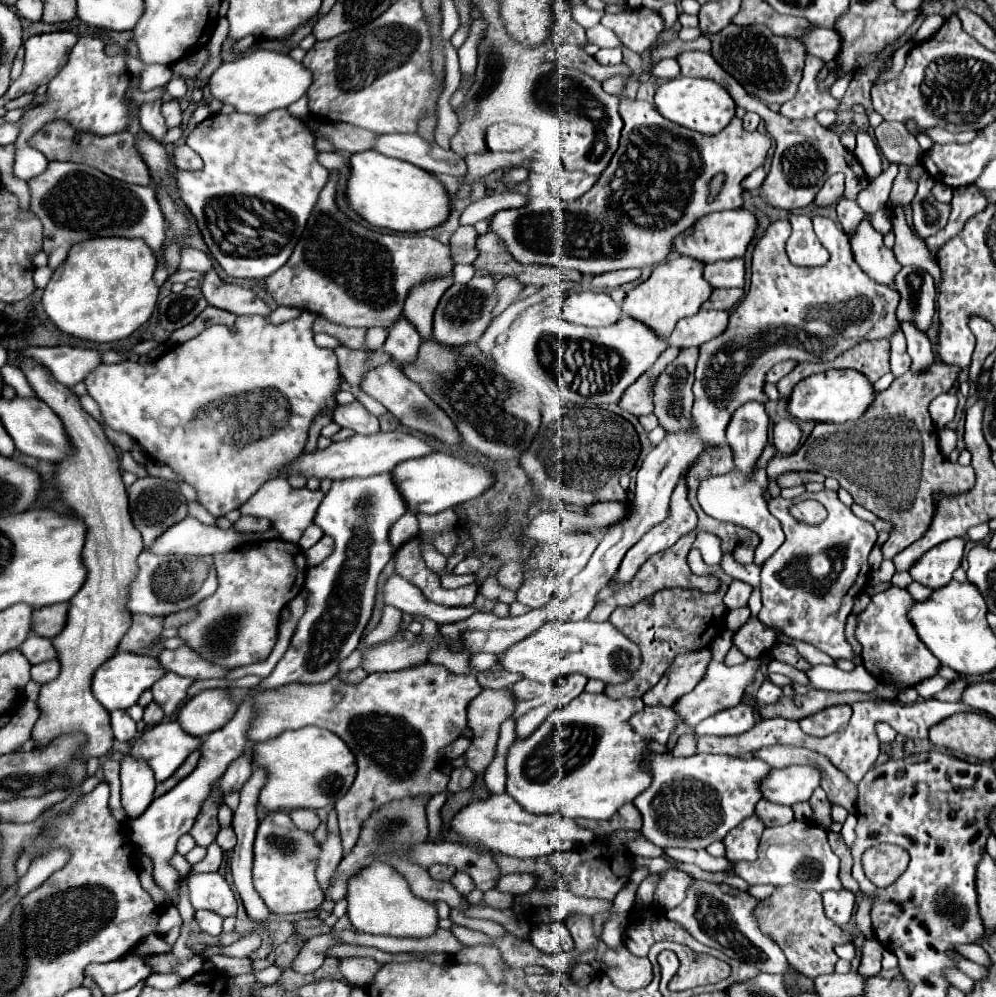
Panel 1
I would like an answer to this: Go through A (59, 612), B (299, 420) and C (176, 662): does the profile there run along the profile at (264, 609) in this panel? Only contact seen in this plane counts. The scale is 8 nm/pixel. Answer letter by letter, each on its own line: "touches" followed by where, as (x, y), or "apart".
A: apart
B: apart
C: touches (205, 658)

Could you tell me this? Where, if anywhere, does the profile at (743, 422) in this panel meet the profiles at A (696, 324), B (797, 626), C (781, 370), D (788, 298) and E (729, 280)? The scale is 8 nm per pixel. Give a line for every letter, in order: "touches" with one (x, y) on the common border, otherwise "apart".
A: apart
B: touches (782, 532)
C: apart
D: touches (734, 411)
E: apart

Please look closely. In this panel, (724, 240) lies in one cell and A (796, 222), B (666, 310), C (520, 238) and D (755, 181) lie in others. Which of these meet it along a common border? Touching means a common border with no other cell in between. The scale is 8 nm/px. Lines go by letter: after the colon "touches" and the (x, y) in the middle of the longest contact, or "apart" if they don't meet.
A: apart
B: touches (692, 256)
C: touches (709, 214)
D: apart

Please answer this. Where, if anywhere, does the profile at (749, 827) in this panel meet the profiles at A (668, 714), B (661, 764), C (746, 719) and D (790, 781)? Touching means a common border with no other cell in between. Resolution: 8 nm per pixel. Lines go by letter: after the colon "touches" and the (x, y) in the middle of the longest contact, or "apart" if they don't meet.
A: apart
B: touches (736, 826)
C: apart
D: apart

